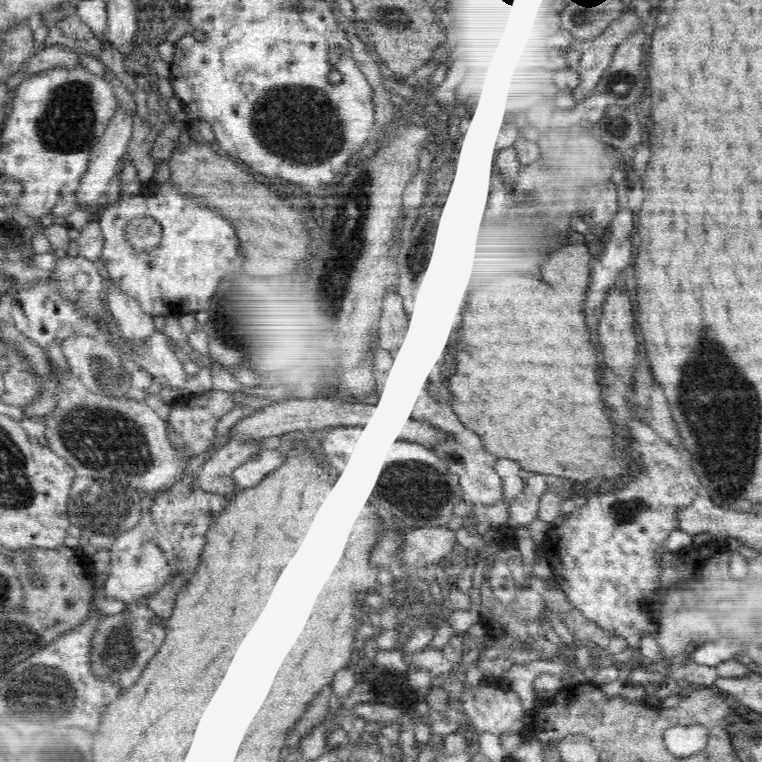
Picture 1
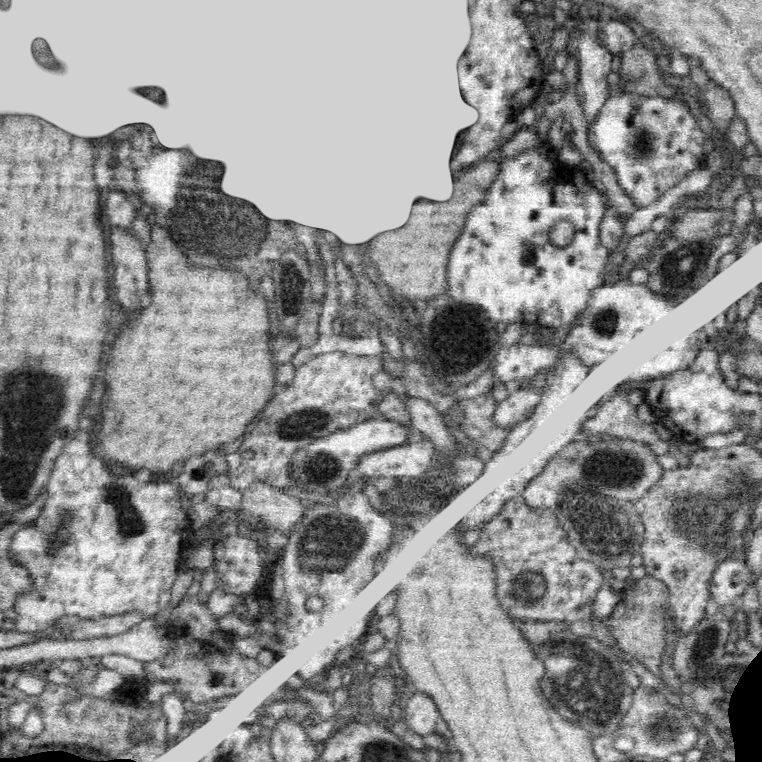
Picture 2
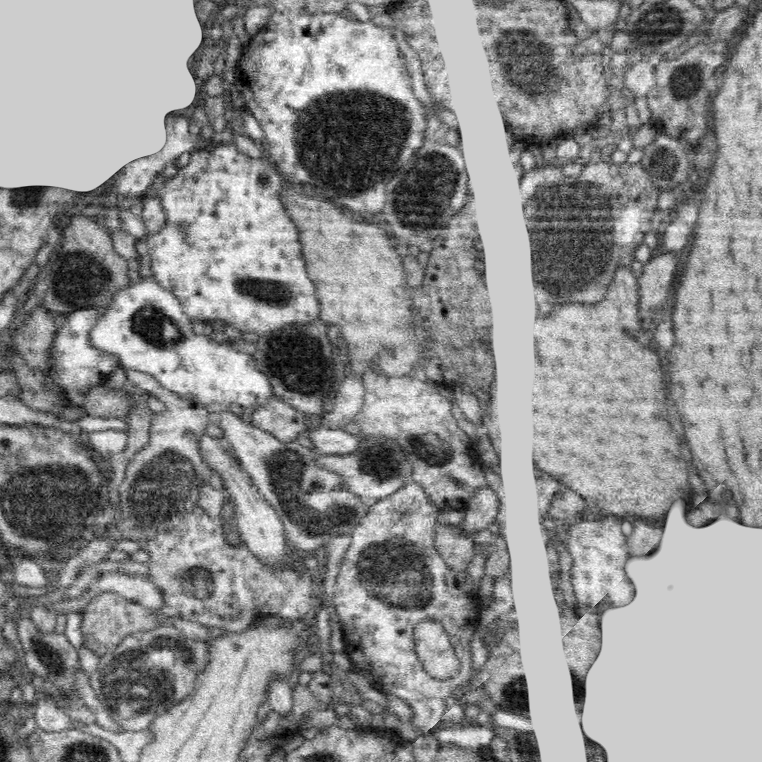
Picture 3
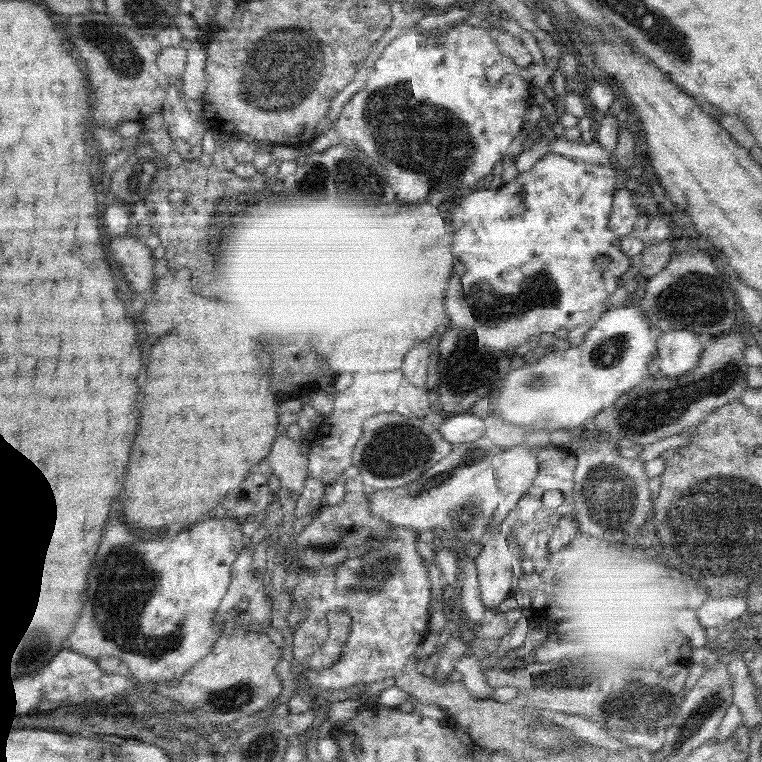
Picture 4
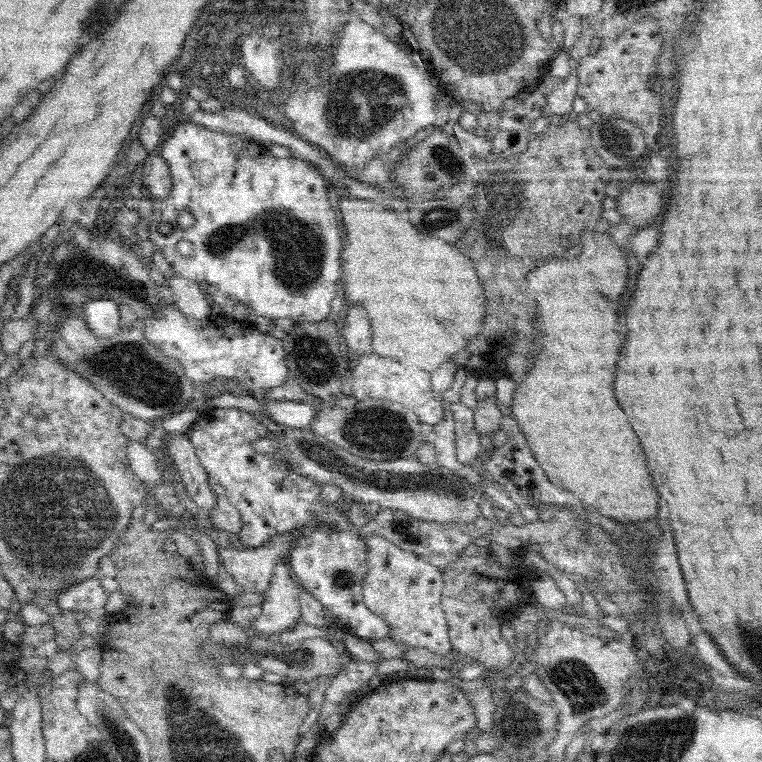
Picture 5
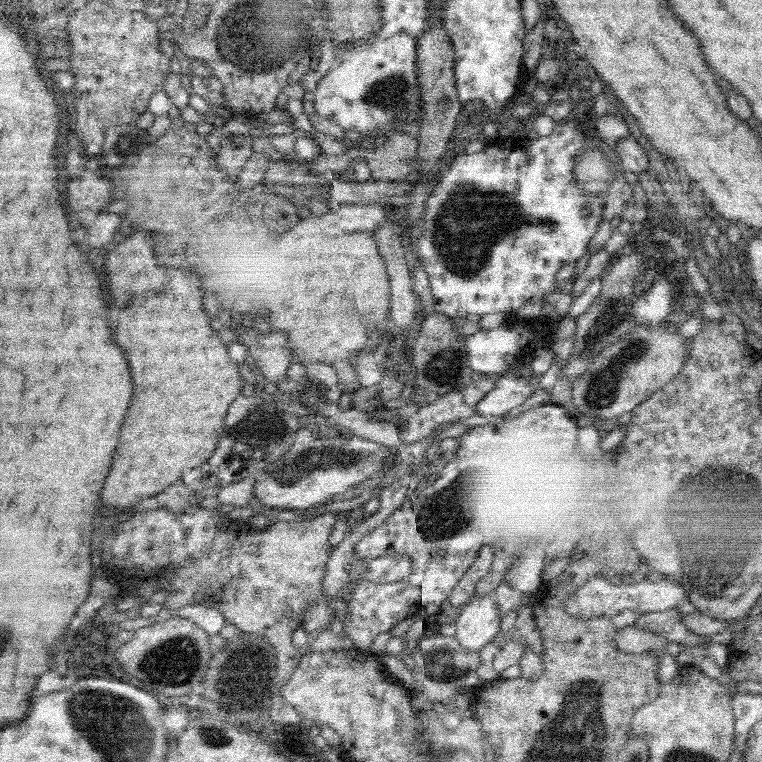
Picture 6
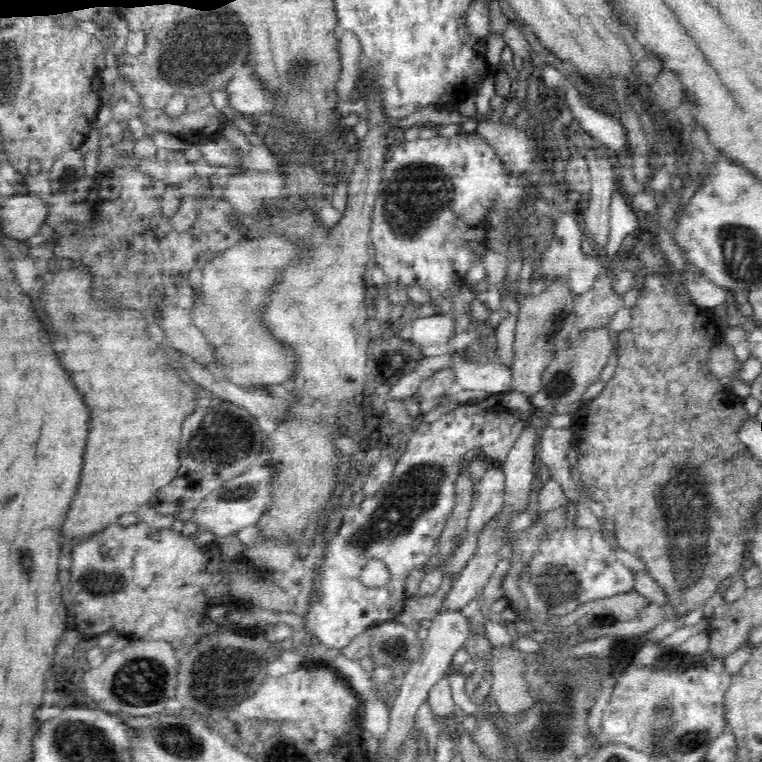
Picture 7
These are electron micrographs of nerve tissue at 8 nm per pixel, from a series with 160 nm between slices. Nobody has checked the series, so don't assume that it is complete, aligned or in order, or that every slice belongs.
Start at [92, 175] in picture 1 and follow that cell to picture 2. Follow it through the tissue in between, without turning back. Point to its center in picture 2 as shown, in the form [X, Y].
[593, 60]

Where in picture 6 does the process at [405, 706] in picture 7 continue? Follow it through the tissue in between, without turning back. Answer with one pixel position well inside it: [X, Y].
[477, 622]

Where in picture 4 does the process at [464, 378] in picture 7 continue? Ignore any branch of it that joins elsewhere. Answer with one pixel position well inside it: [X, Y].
[463, 428]

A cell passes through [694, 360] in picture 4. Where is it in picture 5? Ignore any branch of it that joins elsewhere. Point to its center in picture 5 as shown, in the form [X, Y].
[102, 315]

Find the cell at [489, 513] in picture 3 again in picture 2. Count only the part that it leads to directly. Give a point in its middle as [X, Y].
[278, 510]

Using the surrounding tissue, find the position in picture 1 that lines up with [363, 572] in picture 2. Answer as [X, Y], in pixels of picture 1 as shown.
[368, 577]

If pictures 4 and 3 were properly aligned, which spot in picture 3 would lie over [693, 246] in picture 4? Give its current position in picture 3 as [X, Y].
[98, 223]

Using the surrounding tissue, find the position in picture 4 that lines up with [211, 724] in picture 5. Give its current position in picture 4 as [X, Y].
[570, 752]

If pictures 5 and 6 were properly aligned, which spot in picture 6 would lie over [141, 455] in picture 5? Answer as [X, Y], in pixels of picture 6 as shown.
[629, 454]

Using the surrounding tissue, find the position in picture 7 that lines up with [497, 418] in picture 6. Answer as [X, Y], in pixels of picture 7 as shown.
[462, 405]

